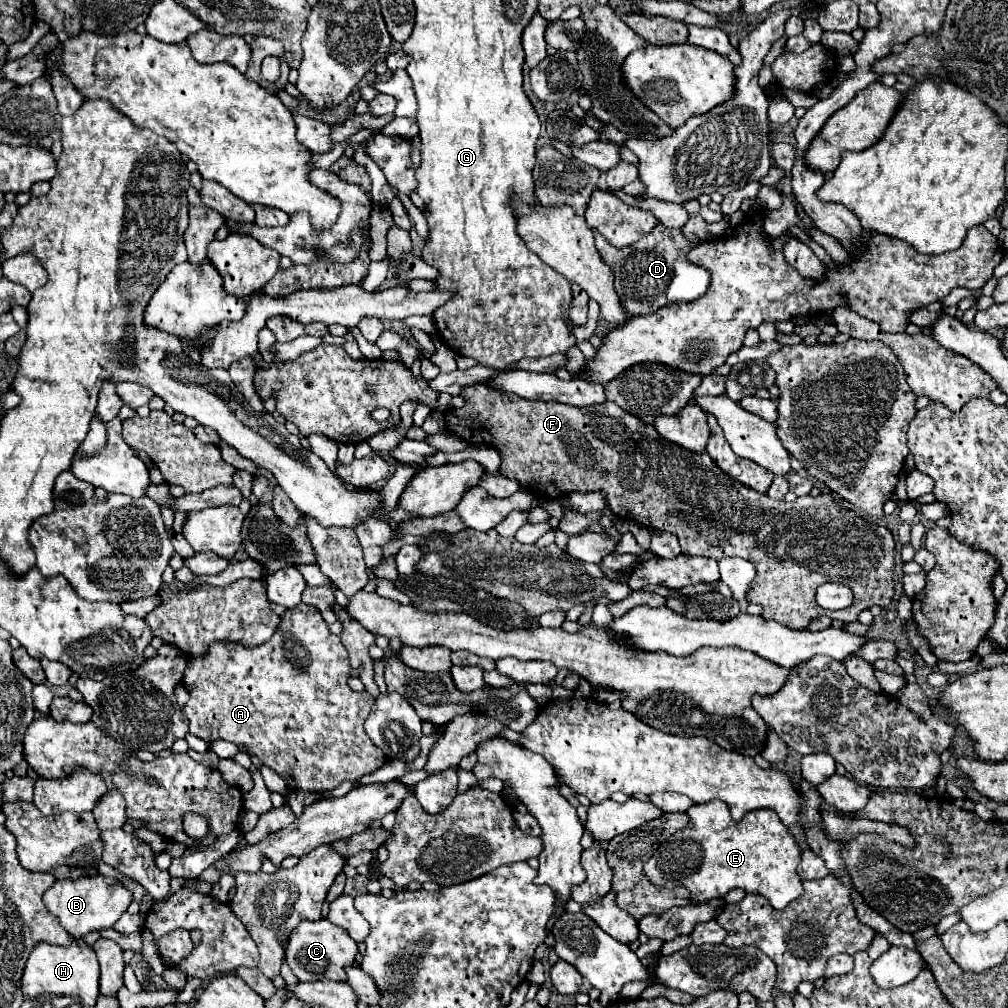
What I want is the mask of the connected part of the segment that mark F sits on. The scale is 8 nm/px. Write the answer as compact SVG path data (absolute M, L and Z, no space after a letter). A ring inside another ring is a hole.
M482 384L466 386L460 396L466 400L464 406L456 410L452 408L444 414L448 432L468 444L488 444L496 448L502 458L502 476L520 482L534 494L548 492L550 484L562 494L604 492L606 502L616 516L622 520L636 520L652 530L676 534L682 554L686 556L704 556L716 562L728 556L738 556L754 562L756 578L750 586L750 602L764 606L762 616L766 620L776 620L796 630L806 628L806 624L820 614L840 622L854 622L862 610L868 610L874 604L888 608L894 598L892 574L896 552L892 532L844 508L844 504L832 494L804 496L794 502L772 500L770 496L758 494L720 472L706 452L702 456L694 456L692 452L662 440L654 426L642 424L642 420L624 412L614 402L578 408L558 402L502 396L502 392L490 392L490 388L482 388ZM826 582L846 584L854 594L852 606L836 612L820 608L814 594L816 588Z

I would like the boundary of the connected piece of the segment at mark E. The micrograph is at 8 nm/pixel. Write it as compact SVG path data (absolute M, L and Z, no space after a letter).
M712 800L694 804L688 818L688 826L662 842L656 854L644 864L644 874L654 886L668 890L684 886L690 890L692 902L724 898L730 890L742 888L744 892L764 896L774 908L788 906L804 892L796 872L800 848L776 812L766 808L752 810L746 814L746 820L734 822L724 802Z

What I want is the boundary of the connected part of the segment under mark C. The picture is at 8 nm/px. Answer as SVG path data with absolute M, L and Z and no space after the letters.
M318 920L318 922L302 922L290 936L290 948L286 952L286 962L292 968L294 976L302 982L312 980L346 980L344 968L354 964L354 958L358 954L358 944L338 926L334 926L330 920Z

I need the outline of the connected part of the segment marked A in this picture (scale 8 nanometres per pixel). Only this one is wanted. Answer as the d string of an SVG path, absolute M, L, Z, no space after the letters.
M300 602L286 610L278 632L274 632L266 644L258 648L214 644L206 656L190 658L182 680L184 688L190 692L184 714L194 736L204 738L206 742L222 738L244 744L286 780L288 790L328 792L346 780L354 782L364 774L378 770L386 760L384 752L378 750L364 732L364 722L374 706L374 698L366 692L354 692L348 686L348 676L350 658L340 638L328 630L318 608Z

